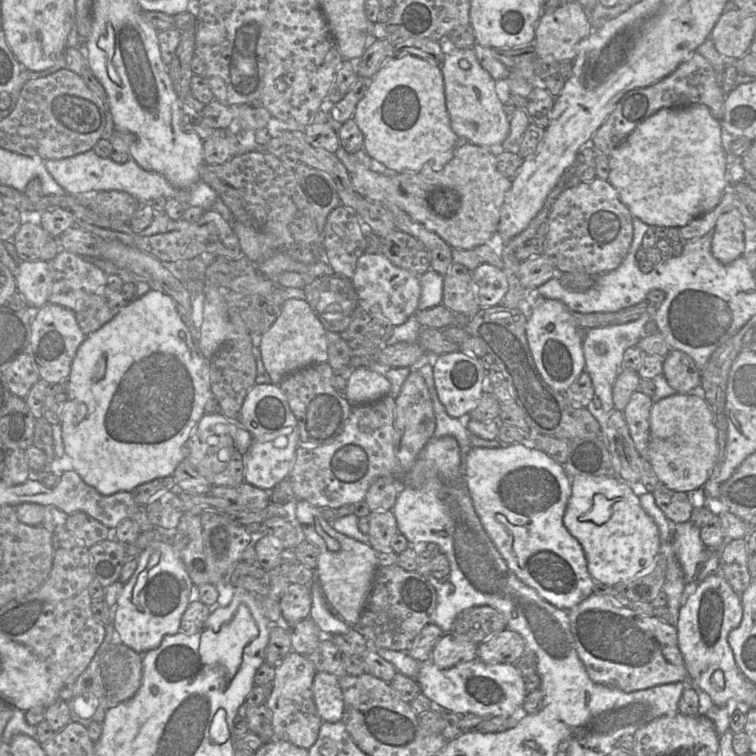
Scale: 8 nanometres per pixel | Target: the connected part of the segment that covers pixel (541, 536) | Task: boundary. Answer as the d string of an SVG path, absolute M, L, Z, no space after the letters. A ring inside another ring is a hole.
M522 443L509 444L503 448L472 447L467 454L464 465L464 484L472 499L474 509L485 532L505 559L508 567L521 581L533 588L543 599L563 610L571 609L590 596L593 593L595 583L588 572L587 560L581 544L571 535L563 523L563 516L572 492L571 480L562 464L552 459L546 452L540 449L528 448Z

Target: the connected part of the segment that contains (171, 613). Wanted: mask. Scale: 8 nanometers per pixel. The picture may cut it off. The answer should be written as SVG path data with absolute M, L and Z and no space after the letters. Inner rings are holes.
M170 542L149 544L140 552L138 566L118 597L114 628L122 643L143 655L157 648L164 636L177 634L181 618L190 603L193 586L181 558Z

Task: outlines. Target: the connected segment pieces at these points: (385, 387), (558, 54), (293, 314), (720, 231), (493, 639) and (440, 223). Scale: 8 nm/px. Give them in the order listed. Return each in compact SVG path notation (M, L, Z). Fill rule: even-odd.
M368 368L354 369L346 383L346 399L352 409L382 399L391 389L391 384L384 375Z
M577 1L562 3L553 12L546 12L540 17L535 29L535 55L551 56L555 61L574 60L576 46L591 33L588 13Z
M303 298L287 299L271 327L260 336L259 349L263 365L272 384L307 366L328 360L326 330Z
M733 209L721 214L713 229L711 252L721 263L728 264L743 255L744 225L740 213Z
M505 628L478 644L477 659L485 663L516 664L525 652L524 638Z
M459 140L454 157L445 165L445 167L436 172L418 172L418 173L390 173L380 174L376 170L359 170L351 174L351 182L355 191L362 197L379 204L395 204L405 211L414 221L421 223L426 229L440 236L452 249L469 250L477 246L490 242L497 233L497 226L500 219L500 209L508 189L511 187L511 179L505 177L496 166L496 149L490 149L475 145L468 141Z

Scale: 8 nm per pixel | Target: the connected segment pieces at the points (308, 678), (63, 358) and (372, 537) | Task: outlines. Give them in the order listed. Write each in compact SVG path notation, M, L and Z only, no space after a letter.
M293 650L274 666L272 689L265 701L272 714L274 739L290 742L306 750L316 742L323 722L317 712L312 691L316 672L308 657Z
M46 303L33 312L31 340L25 352L33 356L40 379L48 384L56 384L67 381L77 350L85 338L86 335L82 332L72 310Z
M392 510L372 511L369 515L369 544L380 552L391 548L391 542L398 531L396 518Z

